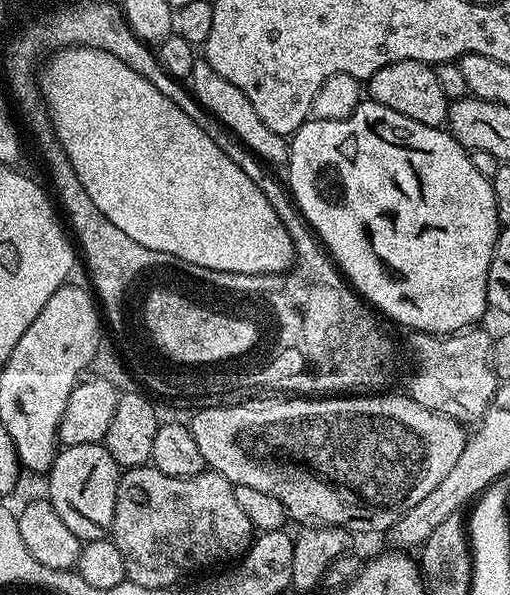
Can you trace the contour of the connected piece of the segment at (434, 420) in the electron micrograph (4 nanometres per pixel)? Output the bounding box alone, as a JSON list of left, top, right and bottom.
[189,394,469,534]

